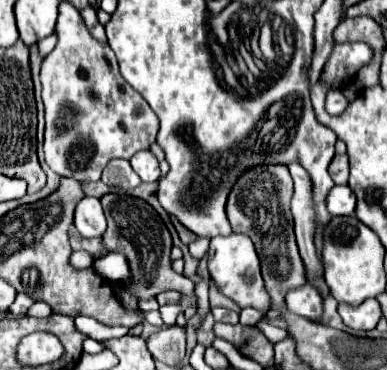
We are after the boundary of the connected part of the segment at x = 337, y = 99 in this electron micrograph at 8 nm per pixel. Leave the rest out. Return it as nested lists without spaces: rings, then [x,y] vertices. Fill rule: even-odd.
[[[328,91],[326,111],[328,111],[330,115],[340,115],[346,107],[348,107],[348,101],[346,101],[346,97],[342,95],[342,91]]]

